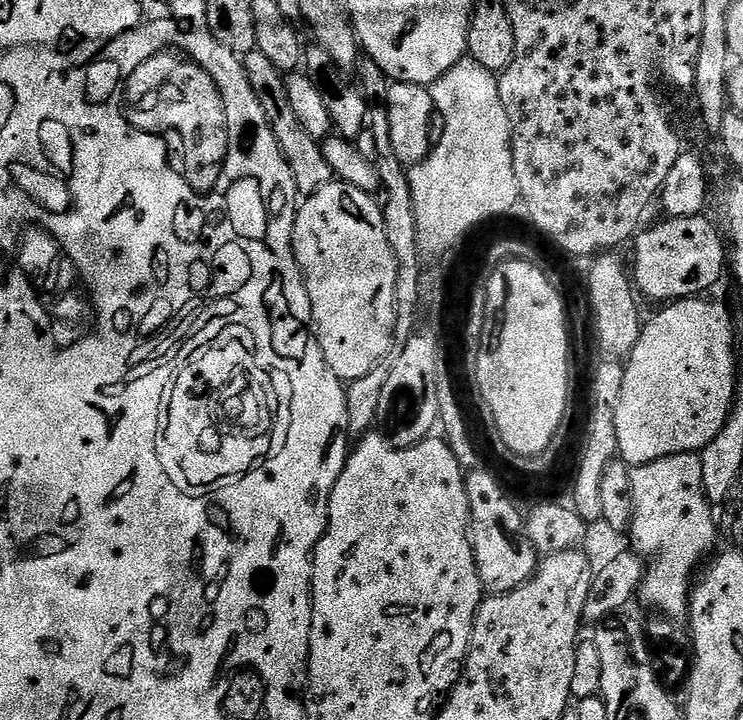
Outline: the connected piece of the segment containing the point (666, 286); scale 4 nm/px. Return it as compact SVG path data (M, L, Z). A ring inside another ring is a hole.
M701 214L690 218L664 218L661 224L648 229L645 227L635 237L636 265L631 265L630 272L641 297L653 296L654 299L660 300L659 302L700 298L711 293L708 291L723 278L724 272L726 276L725 237L721 229L719 227L716 229L706 217L707 215Z

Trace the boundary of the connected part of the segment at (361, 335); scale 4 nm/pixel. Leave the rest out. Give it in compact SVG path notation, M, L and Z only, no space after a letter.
M333 182L322 186L322 190L318 190L312 196L307 197L296 209L296 221L294 222L294 230L292 231L292 252L296 256L296 265L300 268L300 272L304 275L304 285L308 291L310 298L310 306L312 307L311 327L314 329L314 335L320 344L322 354L326 358L326 366L330 366L330 370L334 370L334 374L342 382L351 382L362 378L365 374L370 374L370 370L374 370L374 366L378 366L385 359L384 355L391 350L394 345L394 335L396 331L396 263L394 262L394 254L390 250L390 242L386 242L386 226L384 225L384 213L381 205L376 204L369 193L358 190L349 184L341 184Z

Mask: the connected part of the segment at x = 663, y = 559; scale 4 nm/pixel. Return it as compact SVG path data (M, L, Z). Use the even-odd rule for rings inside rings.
M694 452L670 454L654 462L635 465L629 474L629 496L632 499L632 520L628 524L626 536L632 539L631 551L650 561L645 567L638 589L638 600L648 608L656 608L652 610L665 618L687 617L688 601L694 587L694 573L697 571L696 563L704 559L707 561L713 555L712 547L716 544L716 520L712 517L714 508L704 494L699 455Z

